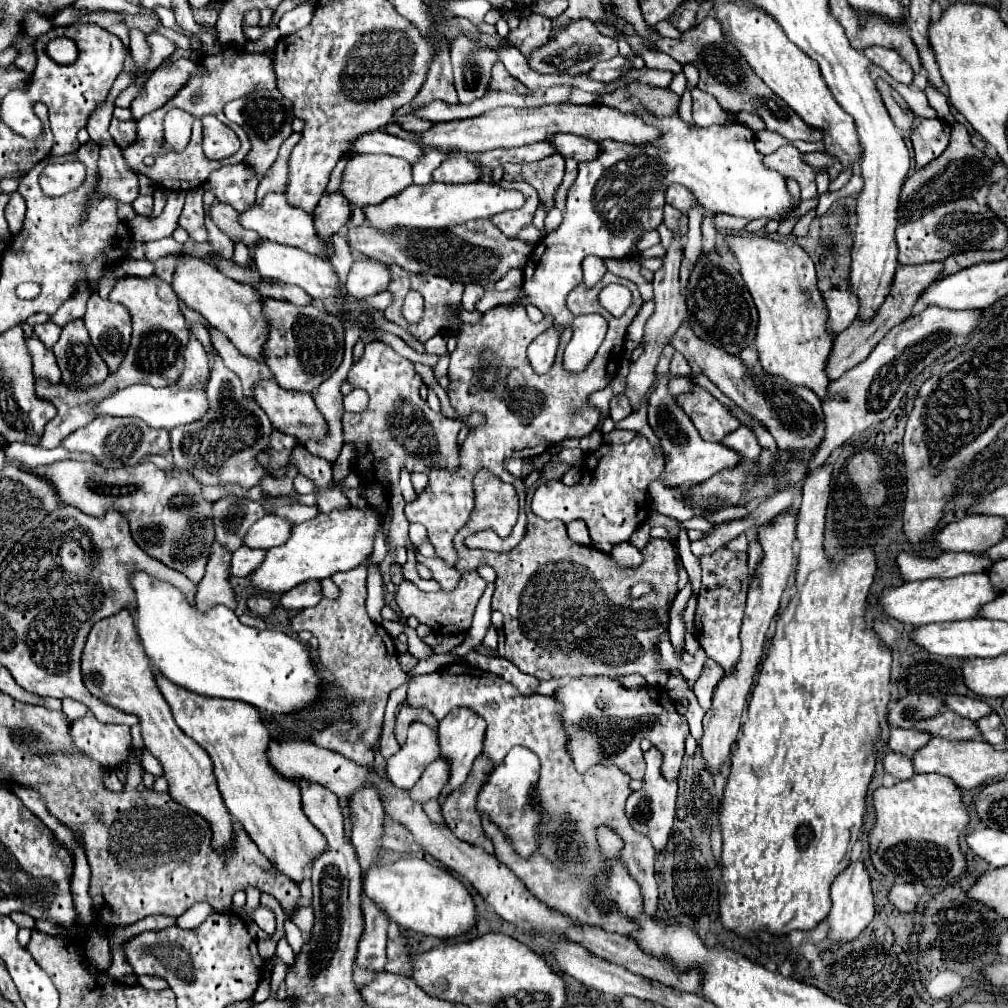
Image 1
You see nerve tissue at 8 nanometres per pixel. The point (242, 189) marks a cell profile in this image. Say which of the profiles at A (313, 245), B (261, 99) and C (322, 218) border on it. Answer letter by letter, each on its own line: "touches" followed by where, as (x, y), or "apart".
A: touches (248, 208)
B: touches (251, 168)
C: apart

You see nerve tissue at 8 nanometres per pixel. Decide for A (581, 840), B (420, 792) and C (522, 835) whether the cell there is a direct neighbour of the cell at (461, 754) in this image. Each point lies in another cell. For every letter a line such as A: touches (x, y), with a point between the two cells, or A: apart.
A: touches (475, 713)
B: touches (448, 774)
C: apart

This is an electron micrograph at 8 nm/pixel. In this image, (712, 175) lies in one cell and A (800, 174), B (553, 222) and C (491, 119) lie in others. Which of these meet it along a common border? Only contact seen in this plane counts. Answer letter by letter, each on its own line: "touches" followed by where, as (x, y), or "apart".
A: touches (772, 168)
B: touches (558, 225)
C: touches (638, 144)

